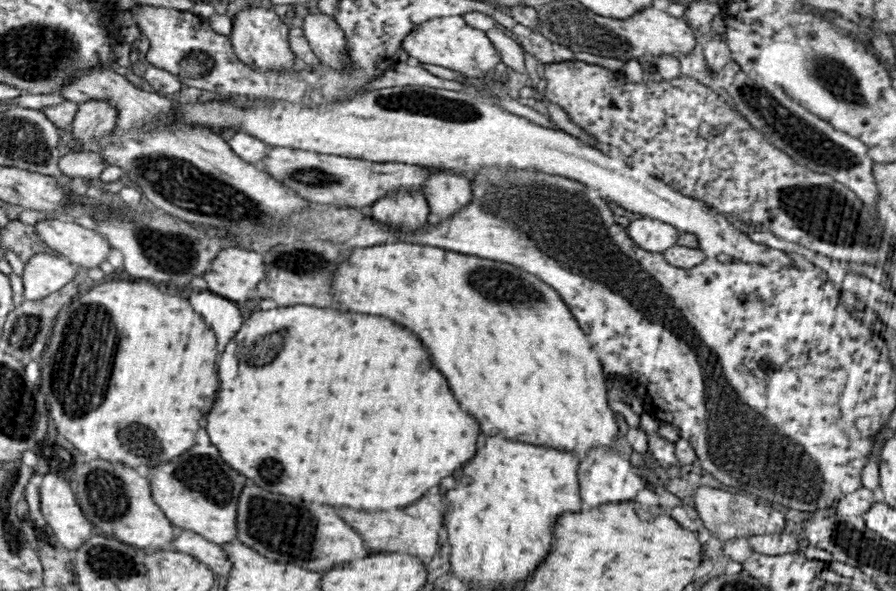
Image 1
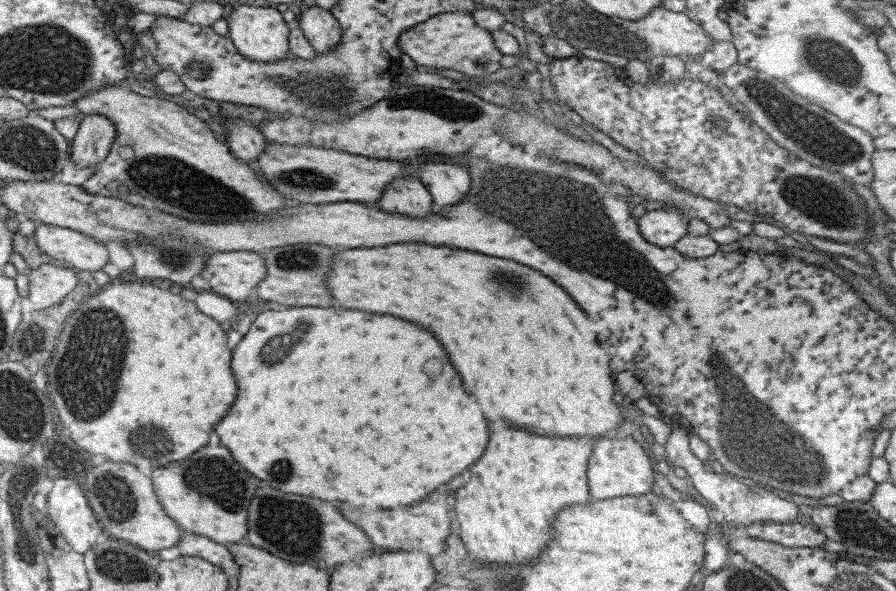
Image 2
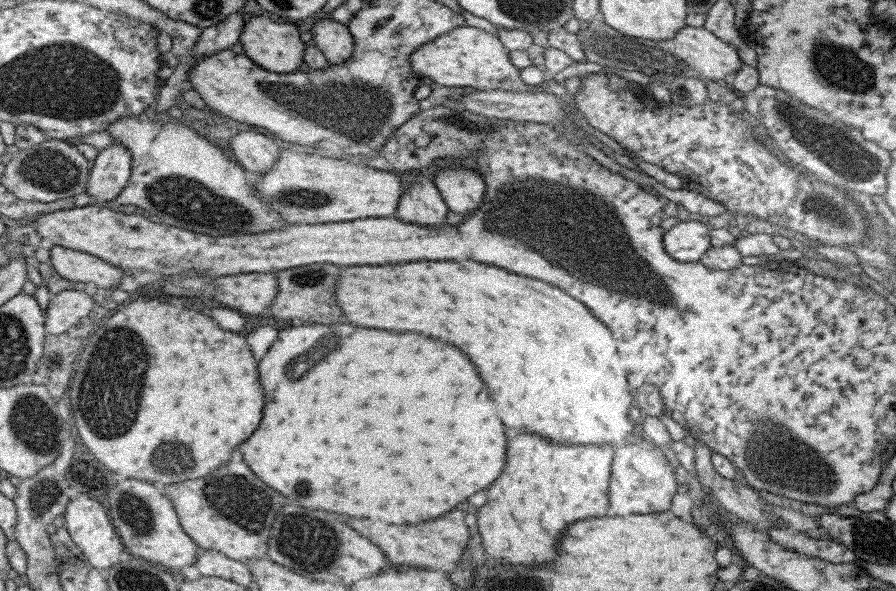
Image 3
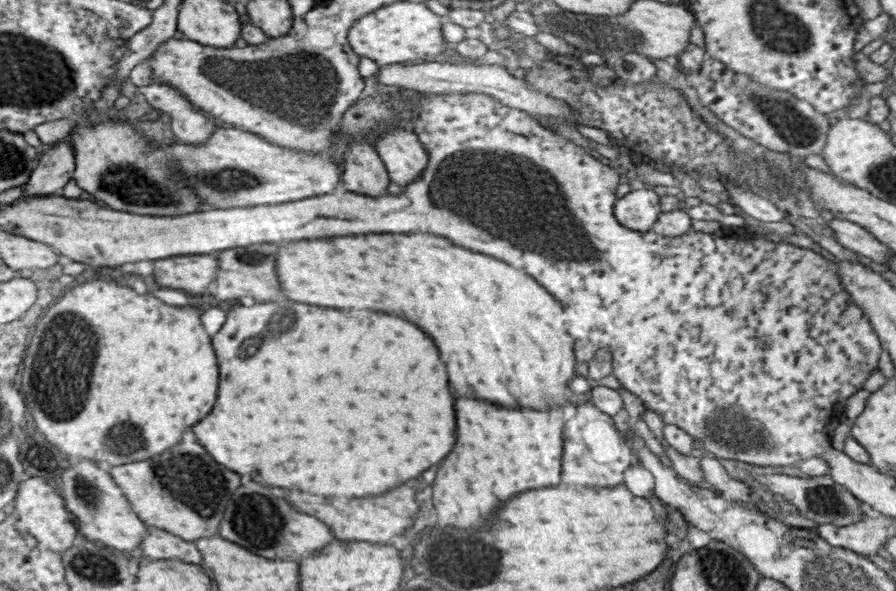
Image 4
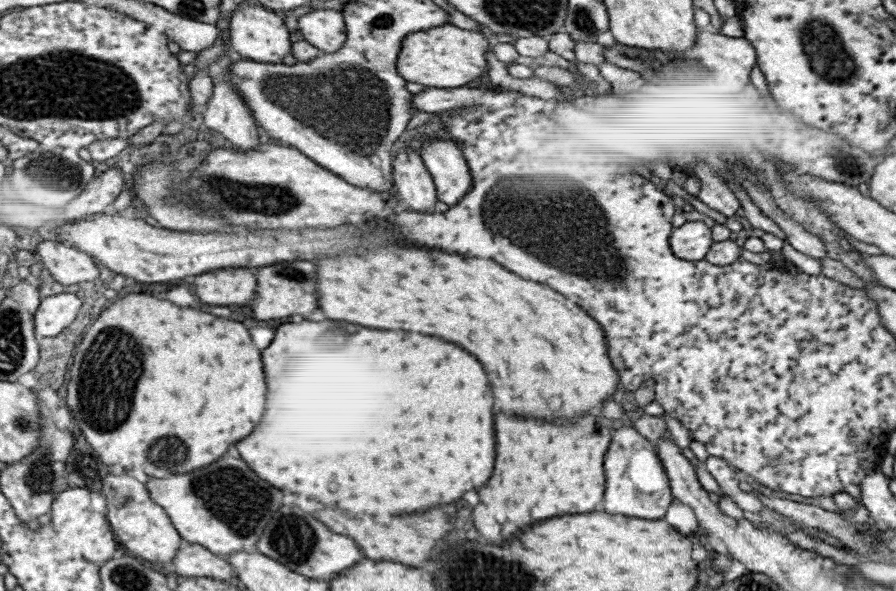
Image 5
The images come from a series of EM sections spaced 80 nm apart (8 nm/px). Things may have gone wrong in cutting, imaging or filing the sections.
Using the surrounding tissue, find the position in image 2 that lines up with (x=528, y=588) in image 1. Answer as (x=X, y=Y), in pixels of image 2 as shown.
(x=544, y=584)

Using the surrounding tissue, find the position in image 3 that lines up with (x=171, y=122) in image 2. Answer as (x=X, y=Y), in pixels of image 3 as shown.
(x=192, y=142)

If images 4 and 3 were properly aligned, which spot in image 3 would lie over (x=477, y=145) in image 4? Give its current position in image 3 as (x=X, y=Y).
(x=530, y=171)

